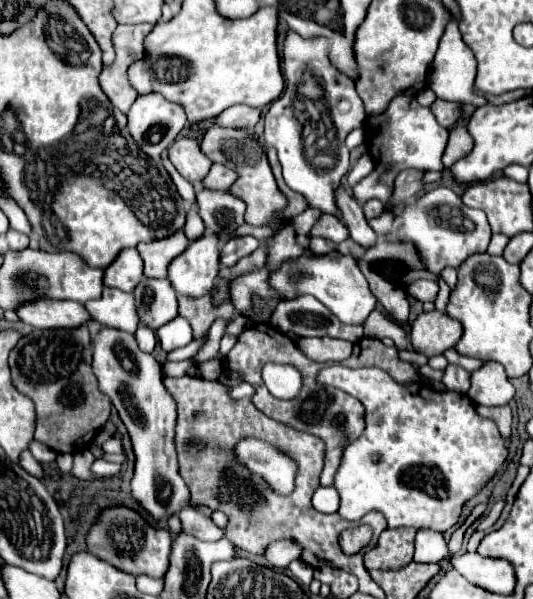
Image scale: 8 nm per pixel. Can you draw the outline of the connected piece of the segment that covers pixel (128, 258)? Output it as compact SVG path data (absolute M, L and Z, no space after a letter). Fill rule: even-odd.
M126 248L120 256L104 270L104 286L118 288L122 292L132 292L142 280L142 258L136 248Z

